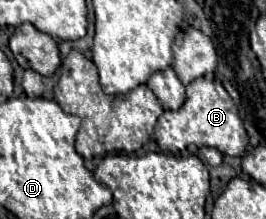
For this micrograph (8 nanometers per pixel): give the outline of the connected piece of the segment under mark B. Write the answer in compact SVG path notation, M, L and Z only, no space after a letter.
M199 77L197 81L187 85L187 99L177 111L163 111L155 125L155 141L165 153L173 155L187 155L187 145L197 147L215 147L223 155L231 157L243 157L247 153L249 135L243 127L243 121L239 117L237 105L229 97L229 93L223 89L219 81L209 81L205 77Z

